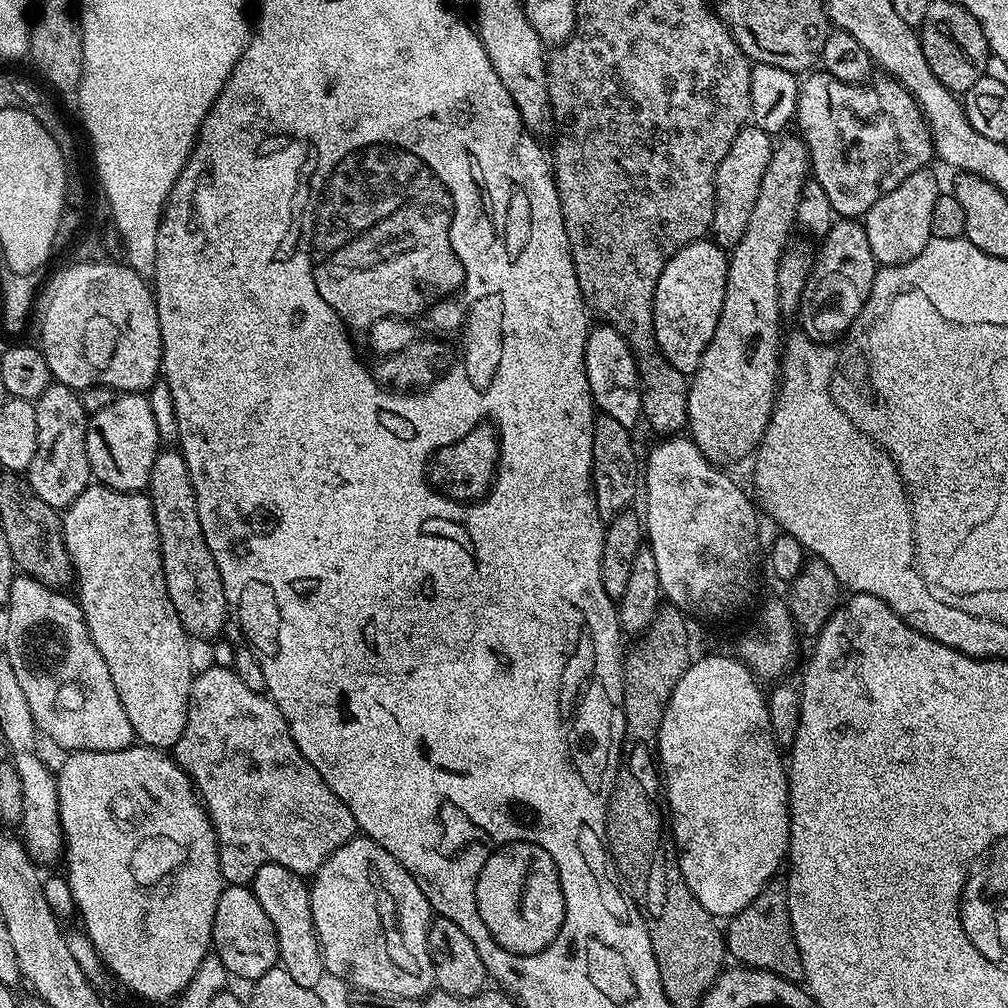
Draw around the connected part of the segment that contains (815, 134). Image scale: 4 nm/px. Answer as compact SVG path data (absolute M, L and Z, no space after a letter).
M823 70L813 71L808 78L809 80L805 79L800 86L800 97L798 98L794 124L795 127L800 127L798 129L799 135L808 148L811 175L820 183L822 190L826 190L826 198L830 198L830 206L836 211L837 217L862 218L870 210L870 206L874 206L874 202L878 202L878 198L882 198L882 194L890 194L890 190L894 190L894 186L898 186L898 182L906 182L906 178L910 178L910 174L914 174L920 168L928 168L931 165L931 160L934 160L932 131L923 112L920 111L920 103L898 81L891 78L880 78L884 80L873 79L871 82L862 84L847 84L838 78L829 76Z

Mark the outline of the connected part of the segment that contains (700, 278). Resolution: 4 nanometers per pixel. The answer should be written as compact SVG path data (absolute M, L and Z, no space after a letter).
M711 238L696 240L685 248L679 248L668 259L658 278L654 294L654 334L662 354L668 359L670 366L674 366L674 370L685 374L695 373L698 362L702 362L706 346L710 346L710 338L714 338L714 326L718 326L718 318L722 314L722 302L726 298L728 257L729 253L715 240Z

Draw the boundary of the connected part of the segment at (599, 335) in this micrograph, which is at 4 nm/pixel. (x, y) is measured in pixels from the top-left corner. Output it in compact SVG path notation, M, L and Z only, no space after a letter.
M606 322L593 327L588 334L586 350L584 351L586 378L590 382L593 405L603 415L622 422L629 430L635 429L642 420L642 398L640 397L640 375L636 369L636 359L625 342L624 336L618 334Z

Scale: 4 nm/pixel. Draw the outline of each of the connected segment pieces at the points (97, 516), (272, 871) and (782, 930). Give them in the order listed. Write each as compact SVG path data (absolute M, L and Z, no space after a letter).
M92 482L63 513L62 527L66 550L72 559L75 595L85 624L94 646L98 646L98 654L102 654L102 662L106 662L106 670L110 670L110 678L114 678L114 690L118 690L137 741L150 748L175 749L186 726L194 667L192 648L188 645L190 637L166 590L152 499L143 491L119 492Z
M267 864L258 870L254 891L262 910L266 910L266 918L274 922L274 934L280 943L279 967L287 968L294 982L319 985L322 977L320 943L312 931L312 898L305 881L295 872L288 872L286 866Z
M784 882L767 884L746 906L746 910L731 917L726 924L726 952L732 956L737 965L745 968L757 968L778 974L793 982L799 981L804 975L800 965L798 946L794 942L794 930L788 917L788 886Z

